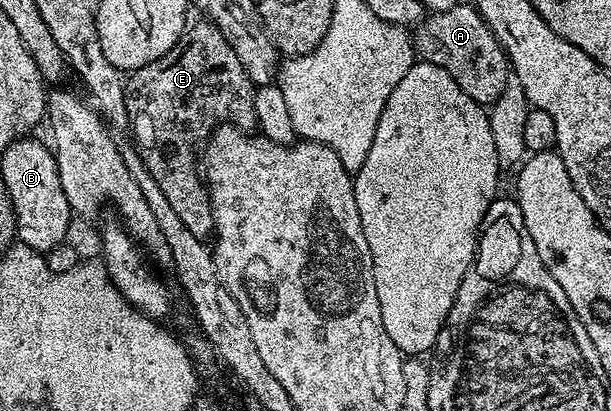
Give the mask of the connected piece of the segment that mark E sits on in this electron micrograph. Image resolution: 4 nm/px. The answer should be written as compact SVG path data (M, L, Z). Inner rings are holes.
M191 22L178 38L177 45L168 49L164 57L156 57L156 61L148 61L148 65L125 76L124 105L128 109L129 134L134 134L133 146L148 173L152 173L152 181L160 185L168 205L172 205L172 209L180 216L181 223L198 239L206 241L213 236L214 218L210 190L200 170L200 148L214 132L214 128L221 124L231 122L241 131L250 133L257 128L258 122L254 104L256 85L248 73L244 73L244 65L240 65L224 33L220 33L214 23L201 22Z

